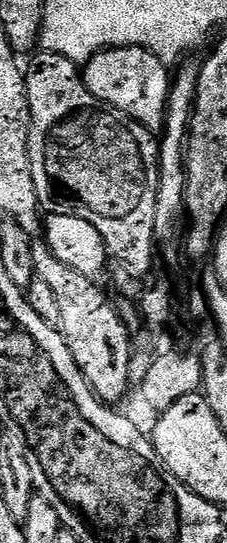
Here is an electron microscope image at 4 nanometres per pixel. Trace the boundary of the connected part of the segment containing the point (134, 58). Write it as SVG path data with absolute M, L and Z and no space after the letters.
M108 48L83 65L82 79L90 94L103 104L109 104L142 126L163 129L168 109L170 68L153 52L147 52L145 48Z

